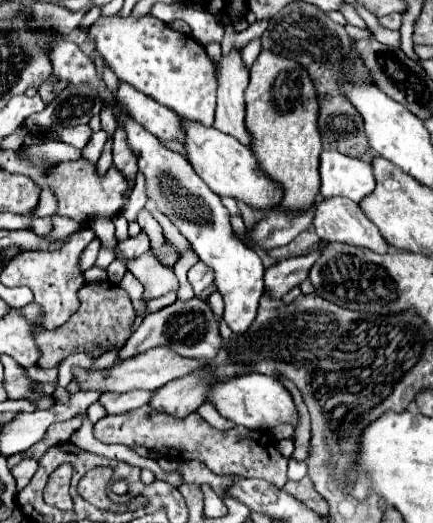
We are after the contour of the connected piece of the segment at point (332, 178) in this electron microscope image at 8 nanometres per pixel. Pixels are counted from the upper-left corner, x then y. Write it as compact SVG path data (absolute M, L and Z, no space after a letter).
M337 151L321 153L319 173L323 197L349 197L351 201L361 203L361 199L371 195L375 187L371 163Z

